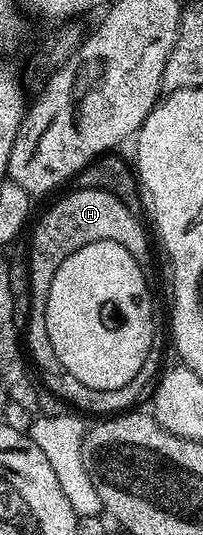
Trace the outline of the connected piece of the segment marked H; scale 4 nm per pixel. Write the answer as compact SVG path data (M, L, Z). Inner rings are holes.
M74 188L71 194L64 195L55 206L50 206L43 212L42 219L38 223L37 221L33 223L34 235L28 238L30 314L24 323L24 346L32 362L32 357L34 357L34 362L42 373L41 385L52 391L68 407L83 415L117 416L129 411L133 407L130 405L145 392L146 385L148 385L148 390L159 373L158 365L162 362L161 345L156 344L151 348L144 360L144 368L140 368L140 372L136 372L136 376L132 376L132 380L124 384L121 392L107 392L80 384L80 380L76 380L76 376L72 376L72 372L68 372L64 364L60 364L60 359L56 357L52 344L46 340L48 336L46 327L48 288L52 288L52 276L56 276L56 268L60 268L60 264L64 264L64 260L72 256L72 252L96 240L112 240L124 244L124 248L132 252L138 267L144 272L150 272L154 266L154 254L150 251L150 238L137 217L139 215L135 211L126 208L116 196L106 190Z

